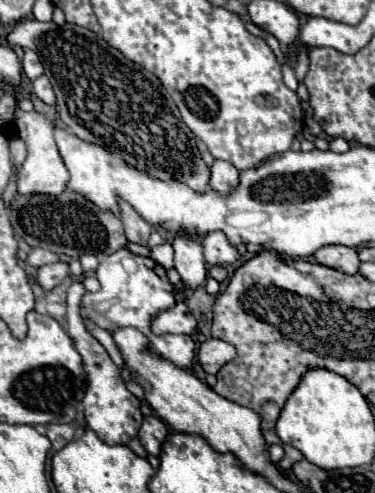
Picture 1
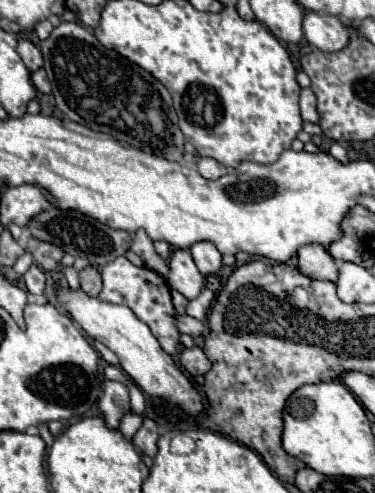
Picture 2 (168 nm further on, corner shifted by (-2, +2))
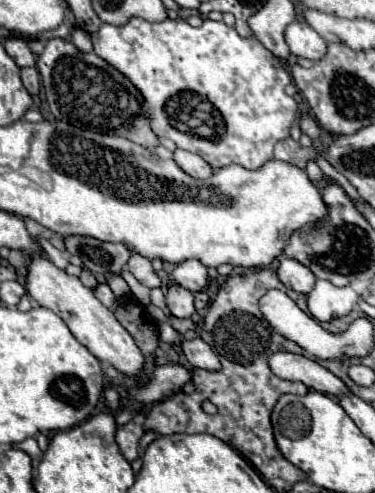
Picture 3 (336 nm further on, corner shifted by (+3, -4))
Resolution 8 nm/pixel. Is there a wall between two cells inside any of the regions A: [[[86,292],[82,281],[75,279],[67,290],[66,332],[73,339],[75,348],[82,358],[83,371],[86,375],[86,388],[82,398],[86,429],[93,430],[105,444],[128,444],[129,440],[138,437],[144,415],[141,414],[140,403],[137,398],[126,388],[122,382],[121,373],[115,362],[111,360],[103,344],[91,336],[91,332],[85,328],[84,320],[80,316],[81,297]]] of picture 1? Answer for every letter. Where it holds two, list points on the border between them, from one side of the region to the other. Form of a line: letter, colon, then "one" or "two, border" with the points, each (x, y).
A: one

